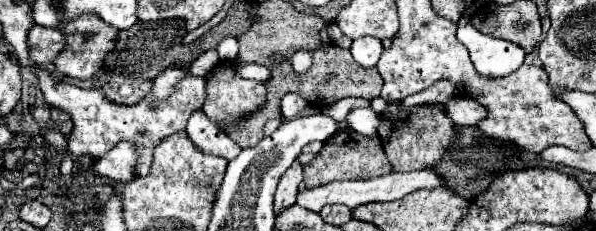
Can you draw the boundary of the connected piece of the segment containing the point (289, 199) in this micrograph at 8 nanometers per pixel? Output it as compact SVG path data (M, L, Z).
M295 161L285 171L285 175L279 179L279 185L275 191L275 213L281 213L283 209L287 209L295 203L301 181L303 181L303 165L299 161Z

